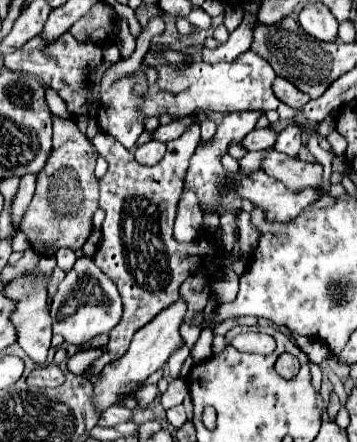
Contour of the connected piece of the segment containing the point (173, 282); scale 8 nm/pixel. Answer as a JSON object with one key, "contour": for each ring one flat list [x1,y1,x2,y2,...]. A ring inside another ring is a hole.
{"contour":[[198,125,190,127,180,139,168,141,168,151,166,151,164,159,154,167,144,167,144,165,136,163,134,155,126,147,122,147,112,135,98,133,90,141,98,149,98,153,108,161,108,173,100,181,100,203,98,203,98,207,104,209,106,217,102,223,102,243,98,247,98,253,94,255,94,261,116,283,120,297,122,297,122,303,124,303,124,315,122,315,120,323,116,325,116,329,110,331,110,341,108,341,106,349,84,371,86,375,98,375,106,363,116,361,126,353,126,349,132,341,132,335,140,327,150,323,162,309,166,309,168,305,172,305,180,299,178,289,180,289,184,279,188,279,190,275,202,275,206,279,212,279,216,275,218,253,216,253,214,239,206,233,202,233,200,237,196,237,196,241,190,241,190,243,178,243,174,239,174,233,172,233,176,205,178,205,180,189,182,189,182,175,184,175,184,169,188,169,188,161,190,161,192,153,196,151,196,145,200,143,200,127]]}

